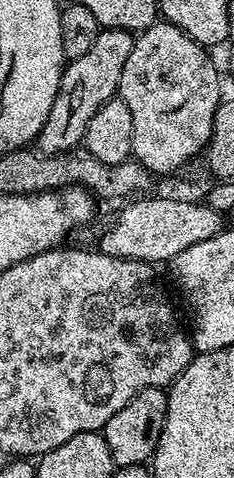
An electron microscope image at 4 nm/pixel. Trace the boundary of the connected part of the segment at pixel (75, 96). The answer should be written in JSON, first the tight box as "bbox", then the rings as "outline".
{"bbox":[36,29,135,155],"outline":[[[102,29],[96,35],[92,48],[63,68],[52,111],[48,111],[48,119],[36,138],[41,152],[47,155],[69,153],[83,144],[92,115],[96,115],[98,108],[117,94],[124,63],[128,63],[128,55],[132,55],[134,38],[135,34],[129,29]]]}

